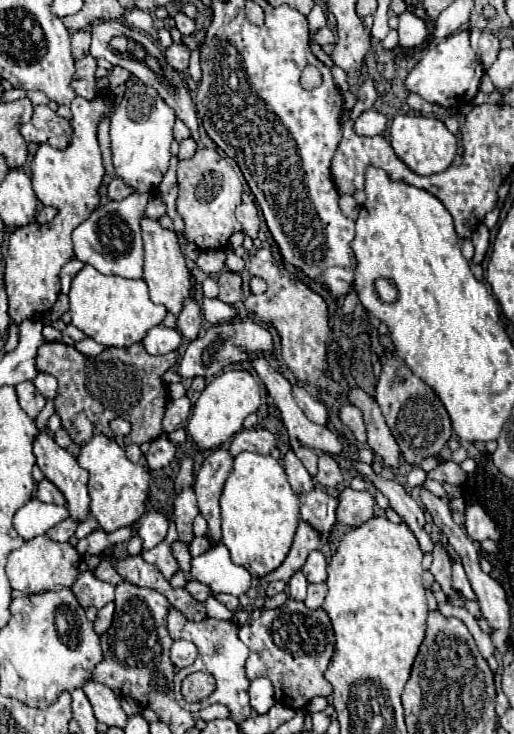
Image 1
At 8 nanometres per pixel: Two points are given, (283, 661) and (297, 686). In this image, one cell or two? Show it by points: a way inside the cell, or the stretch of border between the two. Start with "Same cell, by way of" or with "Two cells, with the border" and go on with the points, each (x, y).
Same cell, by way of (298, 671)

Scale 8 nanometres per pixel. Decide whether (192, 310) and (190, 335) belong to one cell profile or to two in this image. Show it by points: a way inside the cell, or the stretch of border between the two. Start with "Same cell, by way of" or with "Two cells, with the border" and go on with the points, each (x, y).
Same cell, by way of (184, 321)

